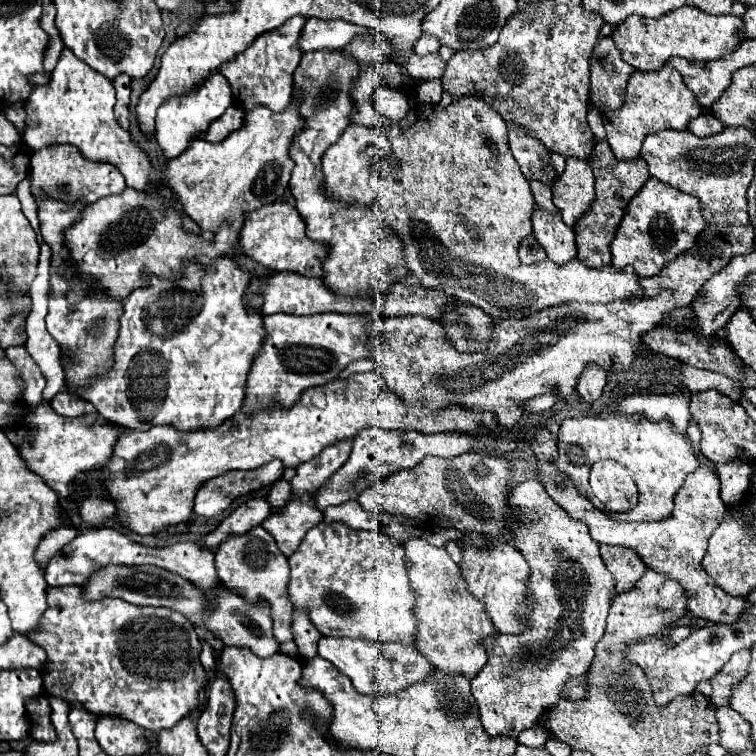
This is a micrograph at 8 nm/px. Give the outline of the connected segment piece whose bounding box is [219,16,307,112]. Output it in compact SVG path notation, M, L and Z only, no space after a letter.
M293 16L283 24L283 28L277 28L275 32L269 32L267 36L261 36L239 56L239 60L233 60L231 64L223 64L219 72L227 78L231 92L233 92L233 104L241 110L253 110L255 106L265 106L271 112L285 112L285 108L291 102L291 90L293 90L293 72L301 60L301 48L299 48L299 36L303 30L303 24L307 20L301 16Z

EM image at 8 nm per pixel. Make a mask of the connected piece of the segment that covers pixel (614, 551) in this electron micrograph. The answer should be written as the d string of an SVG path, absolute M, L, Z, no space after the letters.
M603 544L601 556L603 556L607 570L615 576L617 594L631 590L635 586L635 582L639 580L639 576L643 576L643 570L647 570L643 560L639 560L639 556L631 548Z

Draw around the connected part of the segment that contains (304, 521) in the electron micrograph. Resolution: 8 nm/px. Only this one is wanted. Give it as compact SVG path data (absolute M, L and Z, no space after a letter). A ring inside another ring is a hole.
M291 500L291 504L287 504L279 516L271 514L261 526L275 538L279 550L289 558L299 548L307 530L315 528L321 520L323 512L319 512L315 504Z

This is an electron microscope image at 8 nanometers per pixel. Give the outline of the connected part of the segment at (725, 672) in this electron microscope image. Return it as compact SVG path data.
M743 650L737 652L735 656L731 656L731 660L723 666L723 670L719 674L715 674L711 678L711 686L713 686L713 694L711 694L711 702L713 706L729 706L731 700L731 688L735 684L739 684L747 672L749 672L749 662L751 662L751 652Z

